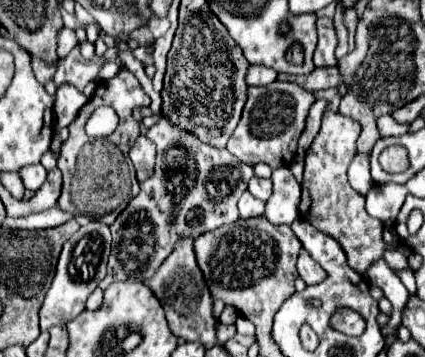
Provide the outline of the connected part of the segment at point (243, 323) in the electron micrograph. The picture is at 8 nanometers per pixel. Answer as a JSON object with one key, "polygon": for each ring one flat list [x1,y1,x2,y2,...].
{"polygon":[[239,314,235,326,237,333,241,335,255,336,256,330,253,323,247,318,245,318,243,315]]}

